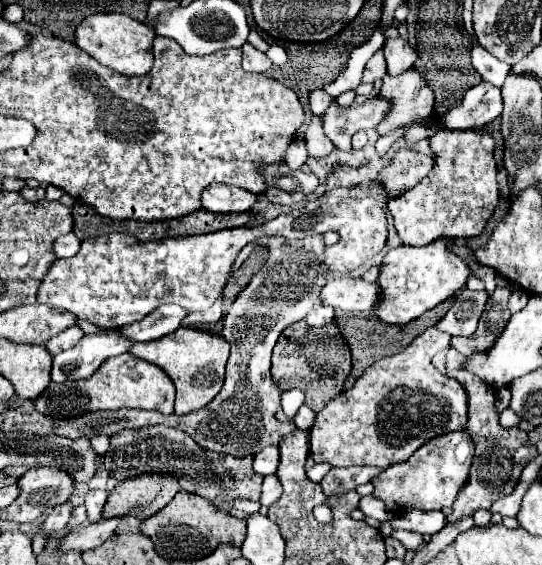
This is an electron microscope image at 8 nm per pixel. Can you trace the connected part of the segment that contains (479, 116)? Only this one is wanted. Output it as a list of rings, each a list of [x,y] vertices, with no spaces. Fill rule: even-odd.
[[[480,82],[472,86],[458,108],[452,108],[446,114],[446,124],[450,130],[464,130],[464,128],[482,128],[496,120],[502,114],[502,96],[500,88]]]

